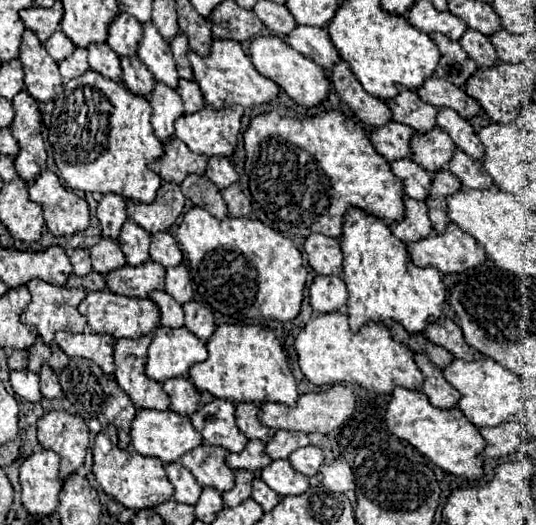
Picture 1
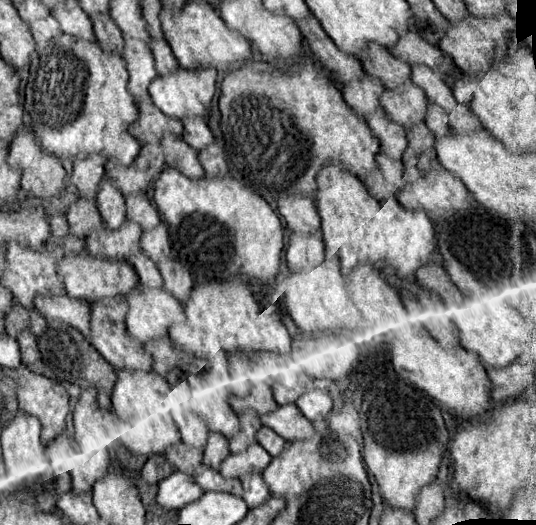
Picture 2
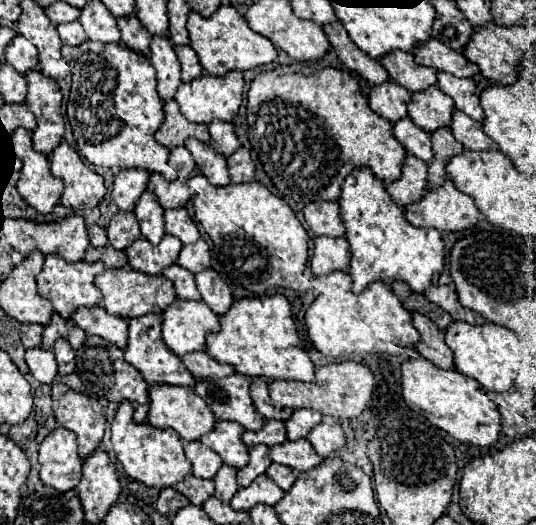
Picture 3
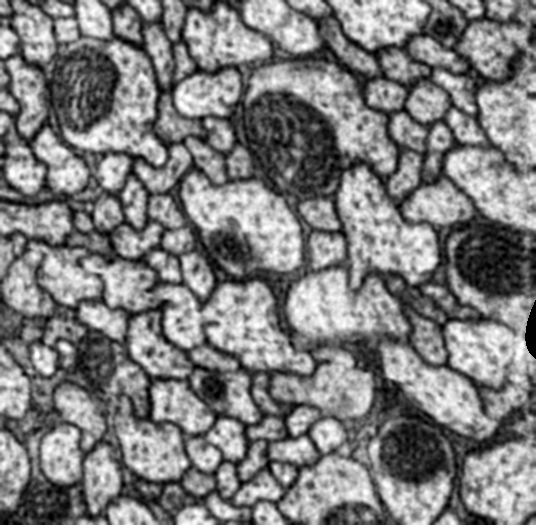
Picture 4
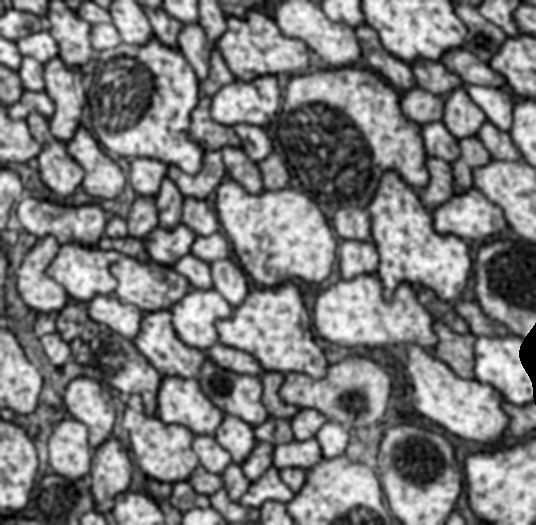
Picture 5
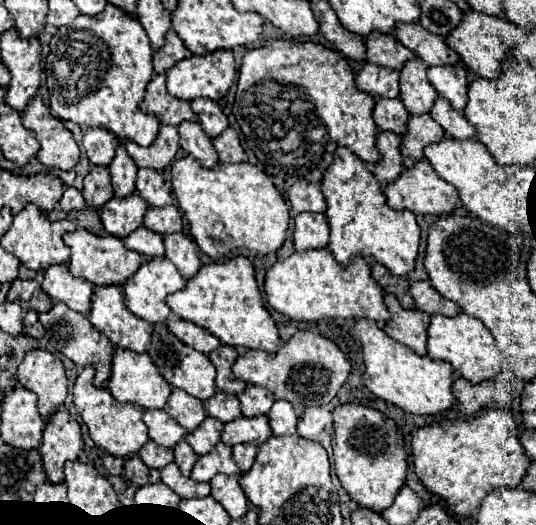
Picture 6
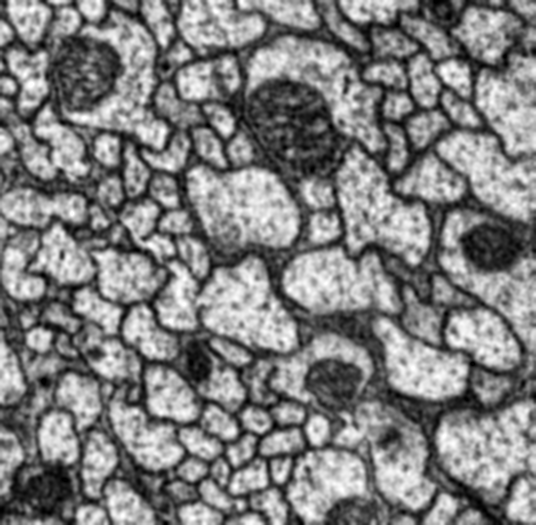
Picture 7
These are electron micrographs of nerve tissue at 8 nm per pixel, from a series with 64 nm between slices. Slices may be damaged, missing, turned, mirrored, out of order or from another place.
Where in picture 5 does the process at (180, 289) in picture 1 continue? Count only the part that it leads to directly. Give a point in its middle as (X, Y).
(216, 248)

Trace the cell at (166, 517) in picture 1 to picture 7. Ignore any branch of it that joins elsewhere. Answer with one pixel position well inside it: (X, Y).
(192, 471)

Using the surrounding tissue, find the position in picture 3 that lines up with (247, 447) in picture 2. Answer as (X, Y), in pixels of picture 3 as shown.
(259, 483)

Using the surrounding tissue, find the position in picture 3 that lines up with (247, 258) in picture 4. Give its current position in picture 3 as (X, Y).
(263, 267)

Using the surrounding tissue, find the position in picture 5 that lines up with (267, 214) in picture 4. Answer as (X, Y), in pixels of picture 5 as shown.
(301, 228)

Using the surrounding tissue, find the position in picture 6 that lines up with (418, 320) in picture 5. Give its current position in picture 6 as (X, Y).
(371, 302)

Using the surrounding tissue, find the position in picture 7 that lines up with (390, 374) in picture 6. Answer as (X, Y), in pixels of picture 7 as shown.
(411, 373)

